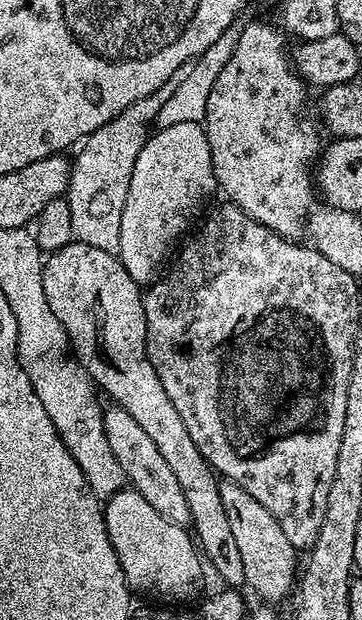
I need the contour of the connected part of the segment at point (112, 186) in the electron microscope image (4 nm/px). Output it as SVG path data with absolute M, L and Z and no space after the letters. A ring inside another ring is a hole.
M128 110L107 120L104 128L91 132L80 143L77 162L72 163L67 197L73 217L73 237L78 243L94 246L108 254L117 254L119 223L117 223L117 190L127 190L123 182L115 182L109 166L117 166L117 158L133 158L133 150L143 152L141 118L149 118L147 110Z

